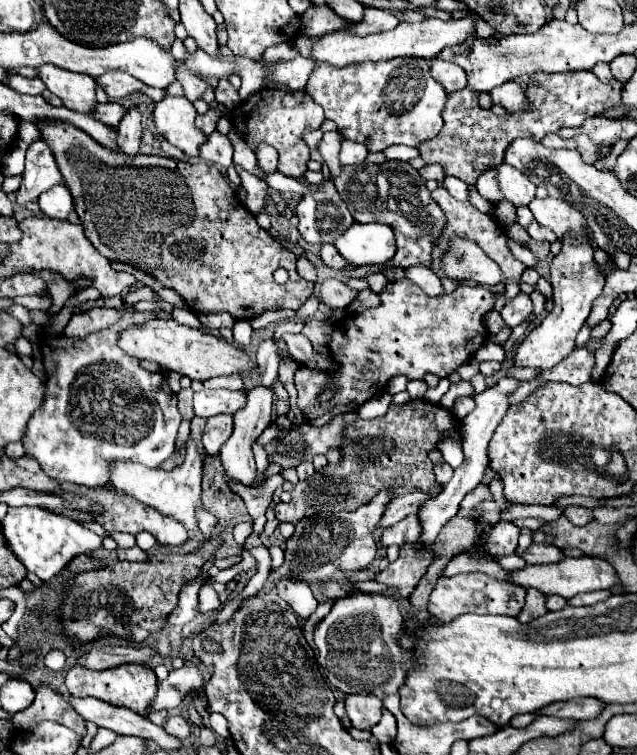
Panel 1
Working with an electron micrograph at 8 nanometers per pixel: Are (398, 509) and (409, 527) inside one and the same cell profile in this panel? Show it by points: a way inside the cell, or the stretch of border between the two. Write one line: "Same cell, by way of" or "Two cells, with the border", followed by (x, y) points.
Two cells, with the border (380, 540), (381, 534), (387, 526), (392, 526), (403, 520), (403, 518), (418, 513)

